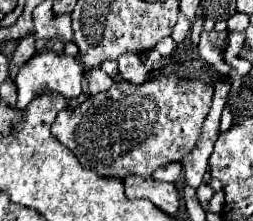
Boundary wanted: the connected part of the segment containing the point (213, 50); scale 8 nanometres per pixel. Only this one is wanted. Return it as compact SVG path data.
M217 30L201 32L201 40L199 40L199 46L197 46L199 56L219 74L227 74L231 70L229 64L225 64L225 60L223 60L223 52L221 52L223 40L227 40L227 32L217 32Z

